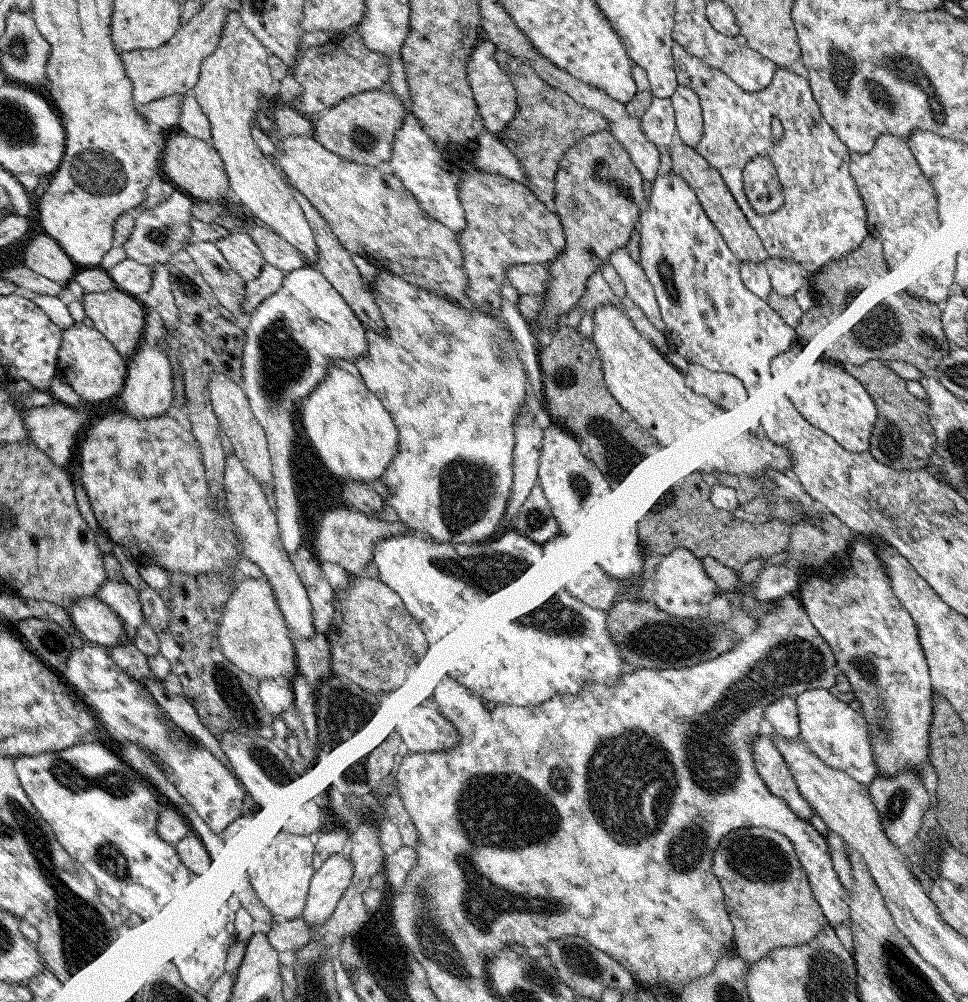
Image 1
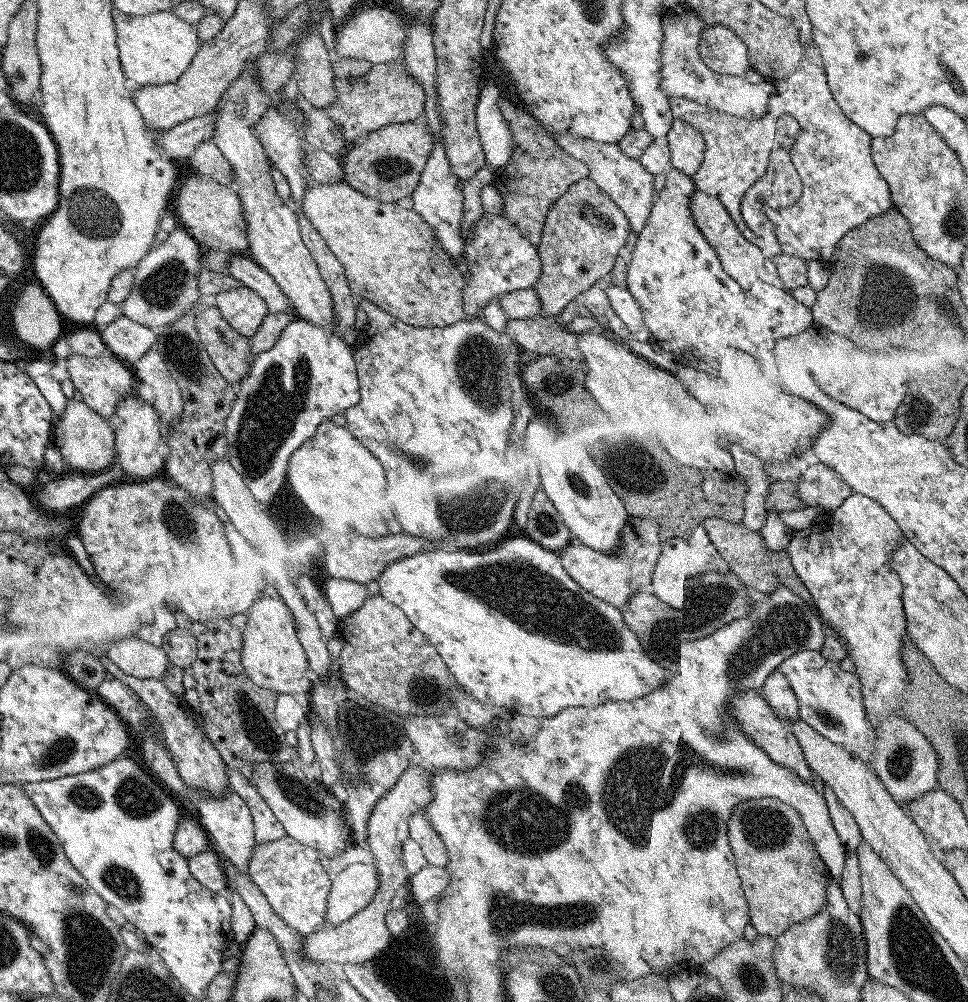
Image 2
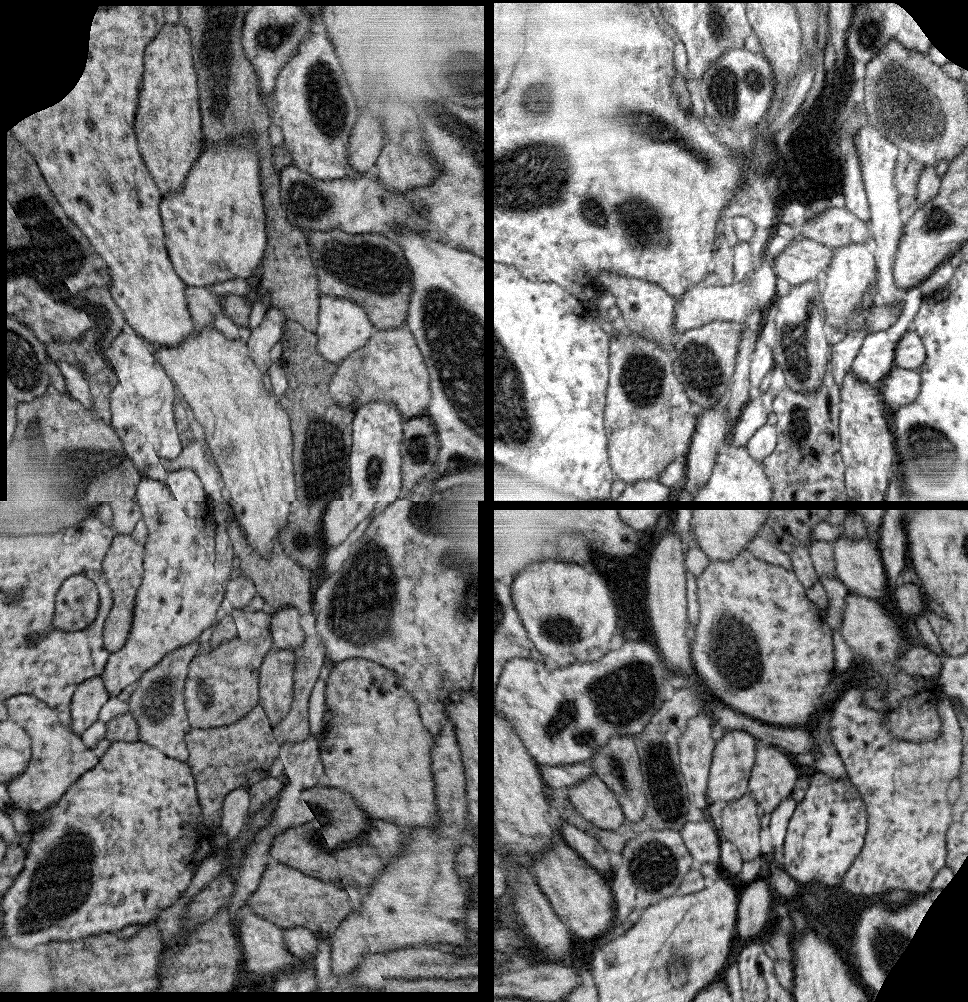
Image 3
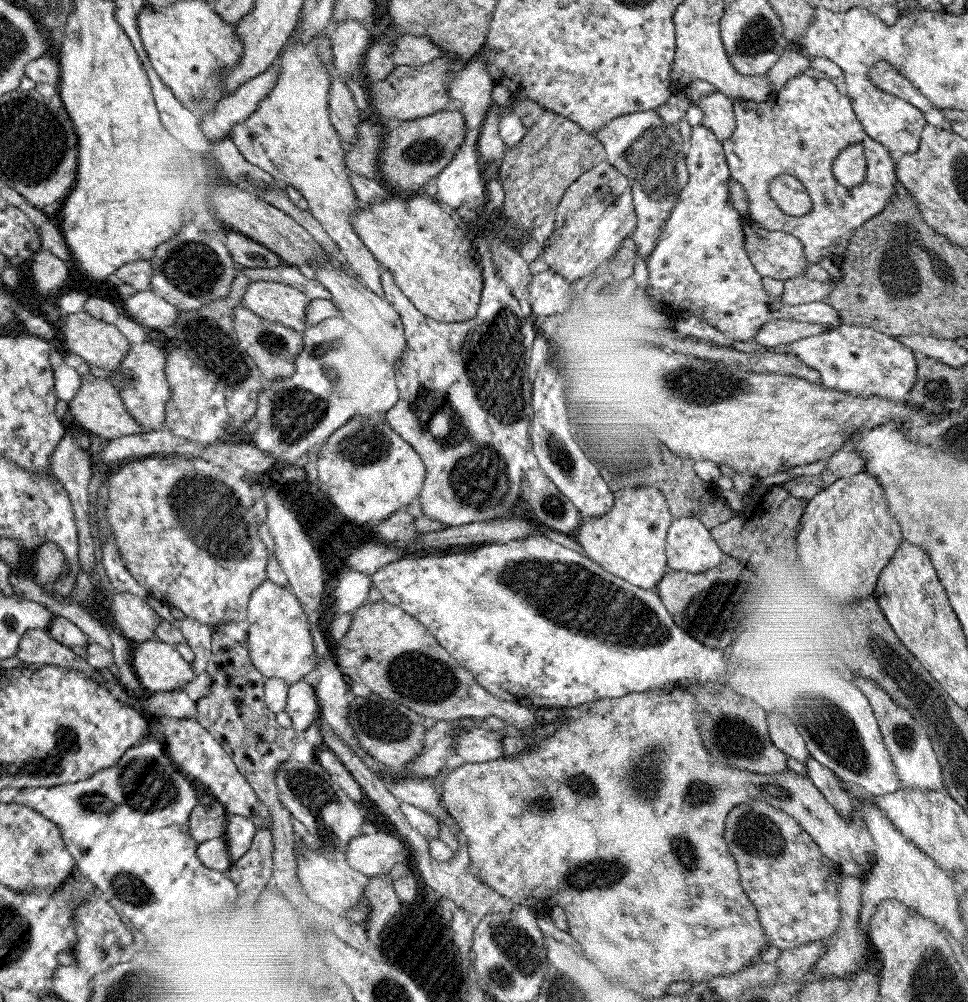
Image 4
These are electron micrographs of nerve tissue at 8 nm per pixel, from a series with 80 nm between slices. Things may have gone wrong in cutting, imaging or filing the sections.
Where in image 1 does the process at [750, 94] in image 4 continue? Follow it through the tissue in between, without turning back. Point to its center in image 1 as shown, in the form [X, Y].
[692, 31]

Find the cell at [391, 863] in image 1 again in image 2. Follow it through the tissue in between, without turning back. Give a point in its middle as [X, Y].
[429, 882]

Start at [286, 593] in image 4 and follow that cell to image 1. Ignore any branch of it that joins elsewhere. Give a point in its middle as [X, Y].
[255, 637]

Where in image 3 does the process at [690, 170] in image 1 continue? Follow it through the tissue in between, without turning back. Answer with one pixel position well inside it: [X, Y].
[122, 565]

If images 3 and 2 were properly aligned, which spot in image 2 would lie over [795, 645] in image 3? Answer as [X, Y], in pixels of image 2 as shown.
[144, 570]

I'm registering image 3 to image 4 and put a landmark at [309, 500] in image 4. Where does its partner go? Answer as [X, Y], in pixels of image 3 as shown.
[633, 611]

